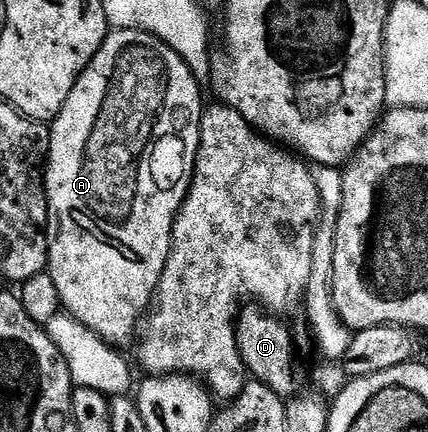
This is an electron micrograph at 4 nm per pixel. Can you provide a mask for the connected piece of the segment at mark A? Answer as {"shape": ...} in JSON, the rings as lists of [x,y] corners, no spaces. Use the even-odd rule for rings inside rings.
{"shape":[[[121,27],[121,30],[110,32],[105,38],[104,48],[125,49],[118,57],[105,57],[98,55],[94,57],[93,64],[81,72],[81,77],[75,83],[67,103],[61,109],[60,115],[52,122],[49,135],[49,155],[47,158],[50,166],[57,165],[57,170],[47,177],[47,196],[49,199],[49,212],[55,218],[55,229],[57,225],[57,237],[49,243],[49,264],[47,272],[51,279],[55,279],[55,287],[59,289],[59,299],[61,300],[64,312],[70,313],[75,319],[87,326],[95,335],[99,335],[107,344],[114,347],[125,347],[125,344],[134,337],[146,316],[147,310],[152,306],[153,299],[157,295],[157,288],[161,282],[161,276],[165,270],[165,264],[169,261],[169,255],[173,252],[173,223],[177,219],[177,212],[181,209],[181,204],[185,201],[185,196],[189,193],[189,188],[193,185],[193,172],[197,166],[197,152],[201,142],[201,115],[203,112],[203,89],[200,84],[191,85],[191,107],[183,107],[177,113],[177,125],[179,125],[179,141],[175,141],[169,149],[165,147],[165,161],[157,159],[157,127],[163,121],[165,109],[167,109],[167,99],[171,91],[171,81],[189,81],[193,78],[193,72],[187,67],[187,63],[176,53],[176,51],[165,41],[160,41],[158,37],[152,37],[150,33],[136,27]]]}

